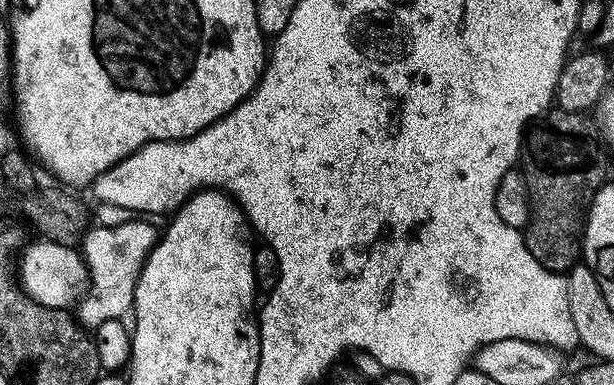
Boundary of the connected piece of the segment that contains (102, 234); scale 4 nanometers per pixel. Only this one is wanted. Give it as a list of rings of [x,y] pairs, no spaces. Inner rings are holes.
[[[139,217],[128,219],[131,220],[117,225],[94,226],[86,232],[81,242],[81,254],[92,288],[88,290],[87,296],[78,302],[76,311],[78,310],[79,315],[78,322],[87,329],[96,329],[107,320],[120,320],[132,310],[134,289],[141,275],[142,266],[159,238],[158,228],[151,227],[150,220]]]

